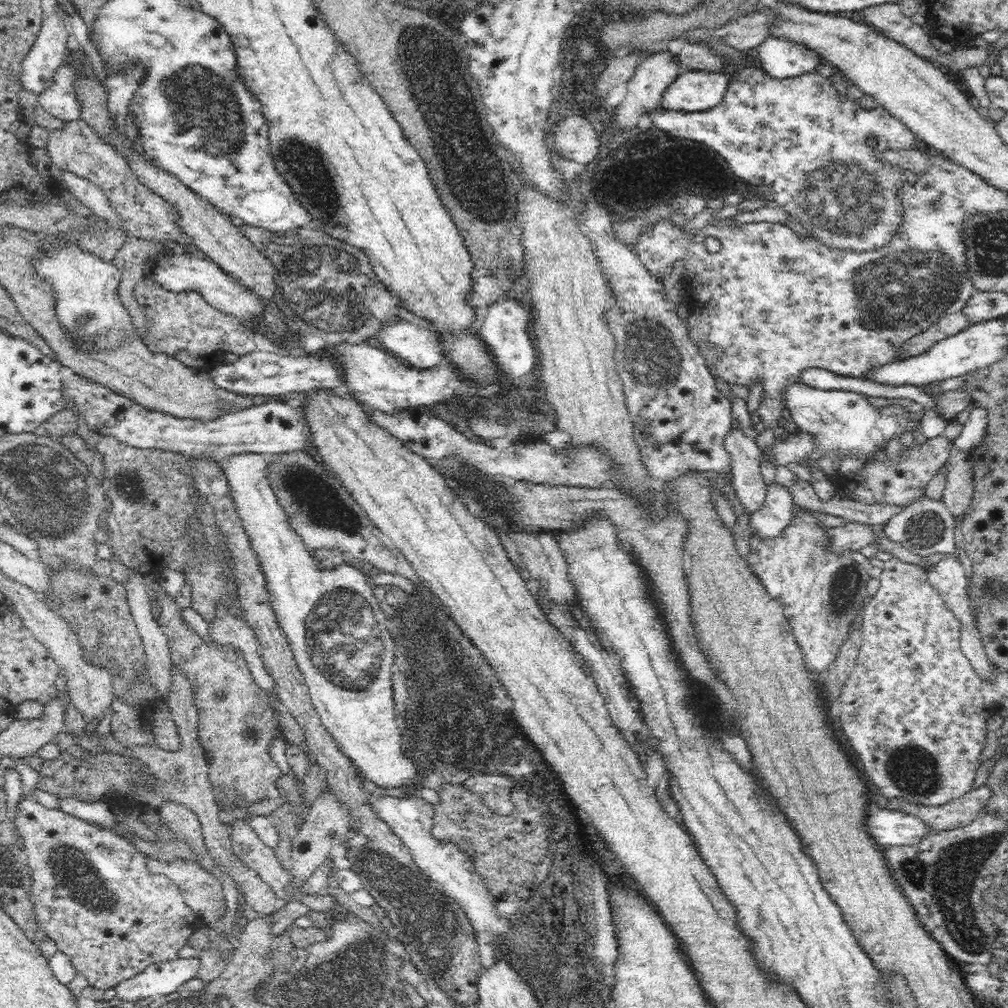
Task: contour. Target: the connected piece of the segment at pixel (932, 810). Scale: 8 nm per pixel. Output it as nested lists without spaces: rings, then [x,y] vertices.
[[[983,784],[942,806],[924,806],[906,802],[901,798],[892,798],[889,799],[888,807],[904,809],[924,820],[932,830],[954,830],[970,824],[980,812],[983,812],[990,794],[992,794],[990,788]]]

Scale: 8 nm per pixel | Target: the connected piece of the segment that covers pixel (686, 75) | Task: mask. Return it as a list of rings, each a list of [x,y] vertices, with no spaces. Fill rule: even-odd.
[[[681,71],[663,93],[661,107],[688,113],[708,111],[724,101],[729,85],[728,76],[720,71]]]

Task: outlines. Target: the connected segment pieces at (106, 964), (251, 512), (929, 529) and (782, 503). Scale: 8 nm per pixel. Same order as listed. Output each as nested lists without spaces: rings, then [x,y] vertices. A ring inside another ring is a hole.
[[[24,795],[22,796],[14,819],[15,828],[23,840],[22,847],[25,853],[25,861],[32,871],[32,894],[30,894],[30,899],[34,903],[34,913],[36,913],[38,928],[46,933],[47,938],[54,940],[57,950],[70,957],[71,963],[75,966],[78,973],[84,974],[89,986],[104,990],[111,989],[120,984],[120,982],[144,972],[146,967],[154,964],[154,962],[166,962],[168,960],[174,964],[180,959],[178,952],[188,944],[188,940],[190,940],[190,936],[194,932],[192,930],[192,922],[194,922],[196,916],[192,909],[186,905],[181,890],[178,889],[178,885],[170,877],[164,875],[164,873],[154,874],[148,869],[148,865],[146,865],[147,855],[136,849],[123,836],[110,831],[110,829],[103,829],[98,825],[86,822],[81,818],[64,812],[61,808],[44,807],[44,805],[36,801],[35,797],[27,798]]]
[[[234,454],[232,458],[223,461],[222,470],[238,516],[250,537],[252,552],[257,554],[261,564],[278,623],[288,638],[294,661],[298,663],[308,685],[311,704],[340,750],[362,771],[364,780],[370,780],[383,788],[407,787],[412,792],[420,785],[418,775],[421,774],[421,768],[415,757],[404,750],[402,730],[396,726],[394,712],[396,703],[392,676],[397,667],[394,654],[400,648],[406,648],[403,640],[397,638],[394,642],[395,635],[402,635],[397,626],[401,620],[390,617],[386,621],[384,612],[380,610],[380,602],[374,596],[372,579],[360,570],[346,562],[333,570],[318,567],[318,562],[311,558],[302,537],[290,527],[286,511],[278,503],[276,493],[266,477],[266,466],[268,457],[263,454]]]
[[[926,495],[921,496],[914,502],[911,502],[902,510],[892,516],[884,525],[884,534],[894,542],[900,542],[903,546],[915,555],[922,557],[935,553],[951,555],[957,548],[954,543],[955,520],[957,518],[945,507],[943,499],[934,500]]]
[[[770,483],[760,509],[751,512],[749,528],[762,538],[777,537],[790,523],[794,514],[794,497],[784,485]]]

